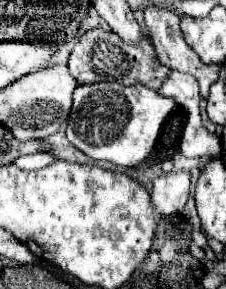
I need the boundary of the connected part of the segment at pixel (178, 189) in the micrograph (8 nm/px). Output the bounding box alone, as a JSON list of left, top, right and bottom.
[151,174,189,216]

